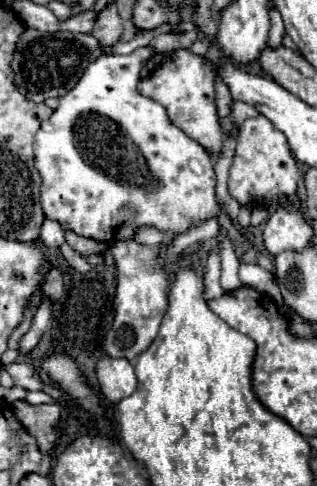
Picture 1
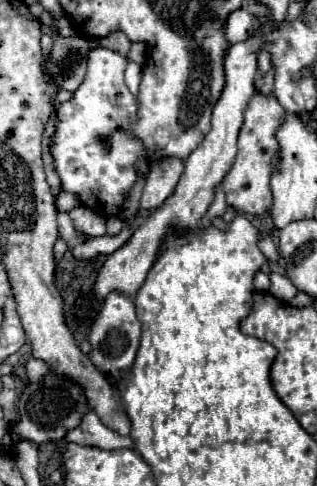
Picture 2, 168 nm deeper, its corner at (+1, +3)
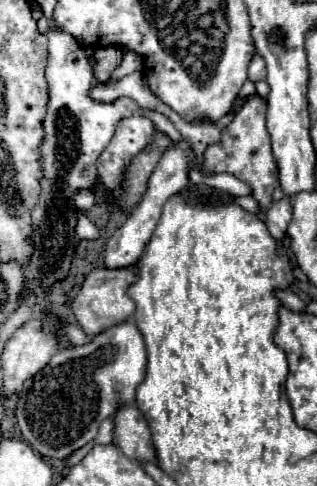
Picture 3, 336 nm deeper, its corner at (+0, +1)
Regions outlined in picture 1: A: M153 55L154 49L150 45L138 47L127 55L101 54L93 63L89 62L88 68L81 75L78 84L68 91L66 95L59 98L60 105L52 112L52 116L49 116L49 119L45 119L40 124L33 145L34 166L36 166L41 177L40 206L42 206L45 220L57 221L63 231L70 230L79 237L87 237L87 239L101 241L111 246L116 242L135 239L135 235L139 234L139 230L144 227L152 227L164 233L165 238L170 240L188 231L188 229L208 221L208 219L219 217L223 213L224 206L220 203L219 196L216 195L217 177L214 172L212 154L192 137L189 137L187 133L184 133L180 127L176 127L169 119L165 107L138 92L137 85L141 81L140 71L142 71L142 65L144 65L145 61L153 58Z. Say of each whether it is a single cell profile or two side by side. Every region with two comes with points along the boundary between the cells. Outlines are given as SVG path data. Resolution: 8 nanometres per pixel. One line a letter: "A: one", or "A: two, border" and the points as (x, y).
A: one

